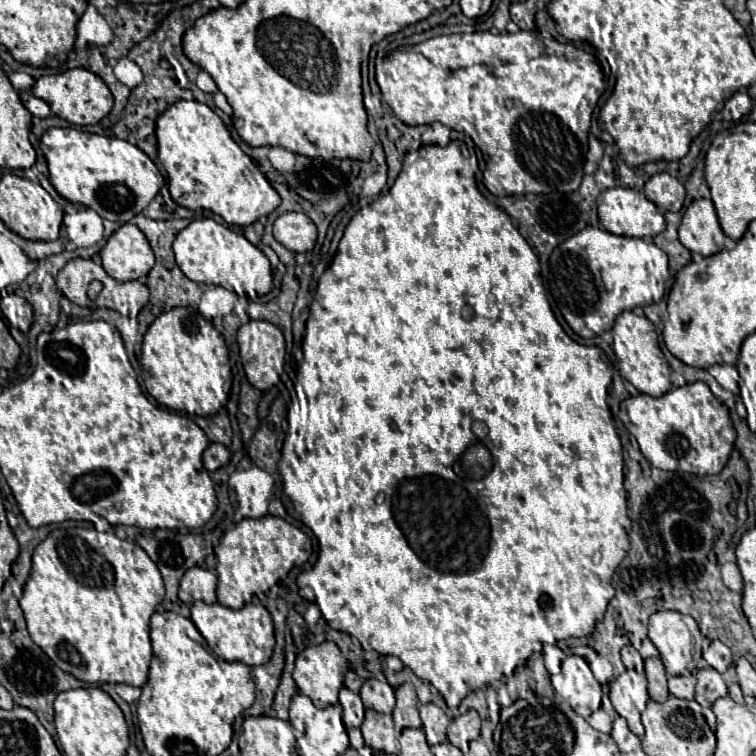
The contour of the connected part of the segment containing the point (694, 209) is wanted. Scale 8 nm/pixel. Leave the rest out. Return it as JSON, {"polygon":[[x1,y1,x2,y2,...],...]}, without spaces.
{"polygon":[[696,199,684,213,678,227,680,243,692,253,710,257,724,249,724,231,720,229,714,205,710,199]]}

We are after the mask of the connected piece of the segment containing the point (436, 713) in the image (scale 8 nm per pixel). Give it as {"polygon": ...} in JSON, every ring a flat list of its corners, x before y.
{"polygon":[[426,703,426,705,420,705,419,714,422,717,422,723,424,723,422,729,426,733,428,745,444,743,446,731,450,725,450,719,446,717,446,713,440,707,436,707,434,703]]}

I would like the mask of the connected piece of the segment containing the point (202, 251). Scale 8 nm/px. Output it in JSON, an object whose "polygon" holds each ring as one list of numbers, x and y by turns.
{"polygon":[[198,219,184,227,174,241,176,263,182,273,196,283,212,283,238,293,246,303,258,301,272,289,272,269,266,255,252,245,242,233,232,231,214,219]]}

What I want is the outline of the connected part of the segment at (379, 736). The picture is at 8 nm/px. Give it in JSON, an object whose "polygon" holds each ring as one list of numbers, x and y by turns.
{"polygon":[[372,709,366,711,366,719,362,723,362,735,366,745,370,745,376,751,384,753,398,753,400,743,394,733,394,721,392,715,376,713]]}

